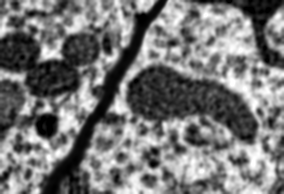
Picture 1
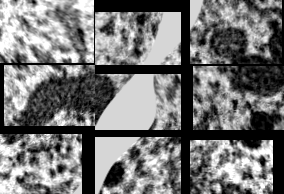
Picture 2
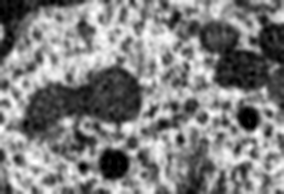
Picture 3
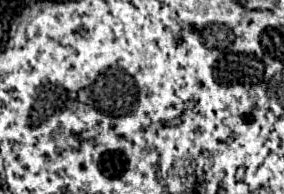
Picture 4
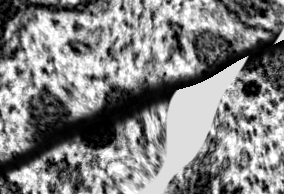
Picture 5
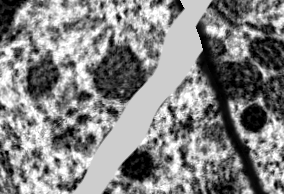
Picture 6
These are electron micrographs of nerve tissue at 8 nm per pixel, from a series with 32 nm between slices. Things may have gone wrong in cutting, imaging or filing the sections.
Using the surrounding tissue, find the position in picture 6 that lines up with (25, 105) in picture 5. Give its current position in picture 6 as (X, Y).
(25, 83)

